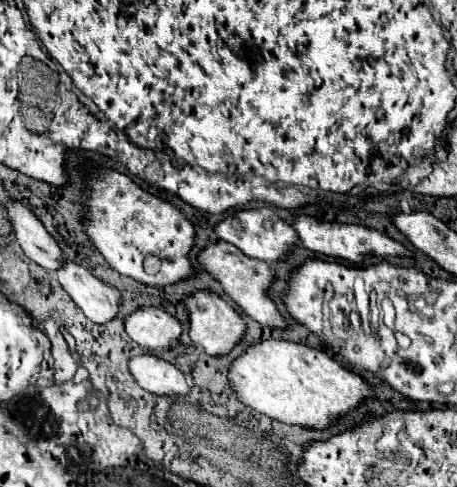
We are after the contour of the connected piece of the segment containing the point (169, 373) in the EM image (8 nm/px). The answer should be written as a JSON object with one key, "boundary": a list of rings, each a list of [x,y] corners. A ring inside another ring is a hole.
{"boundary":[[[139,355],[129,361],[131,375],[135,381],[153,395],[163,397],[185,397],[191,393],[187,377],[171,363],[155,355]]]}

